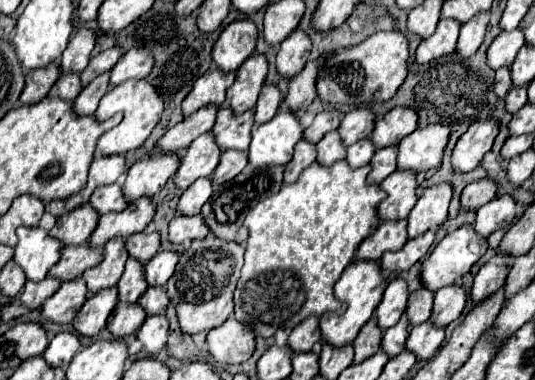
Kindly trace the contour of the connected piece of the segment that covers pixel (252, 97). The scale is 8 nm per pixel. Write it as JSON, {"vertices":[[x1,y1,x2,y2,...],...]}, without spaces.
{"vertices":[[252,54,238,70,236,80,228,88,226,98,230,104,230,110,238,116,250,108,256,106,262,82,268,72,268,62,262,54]]}

